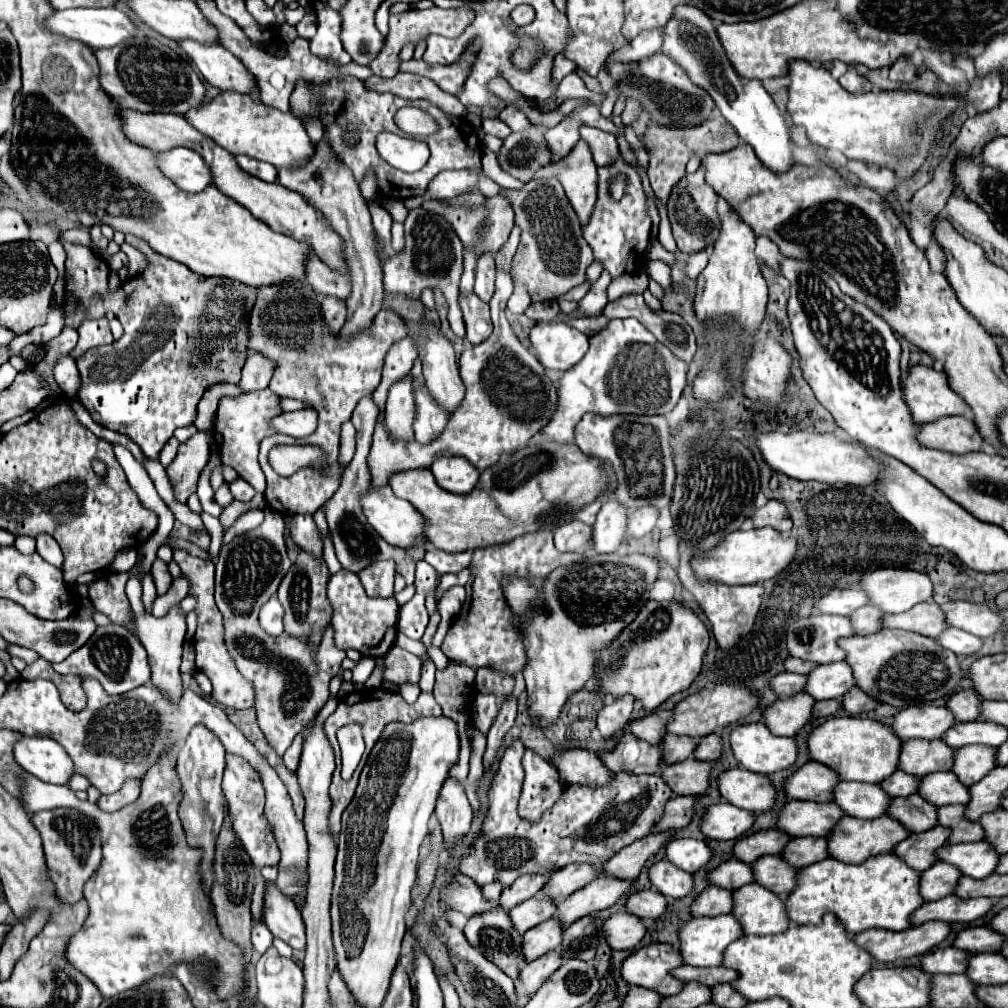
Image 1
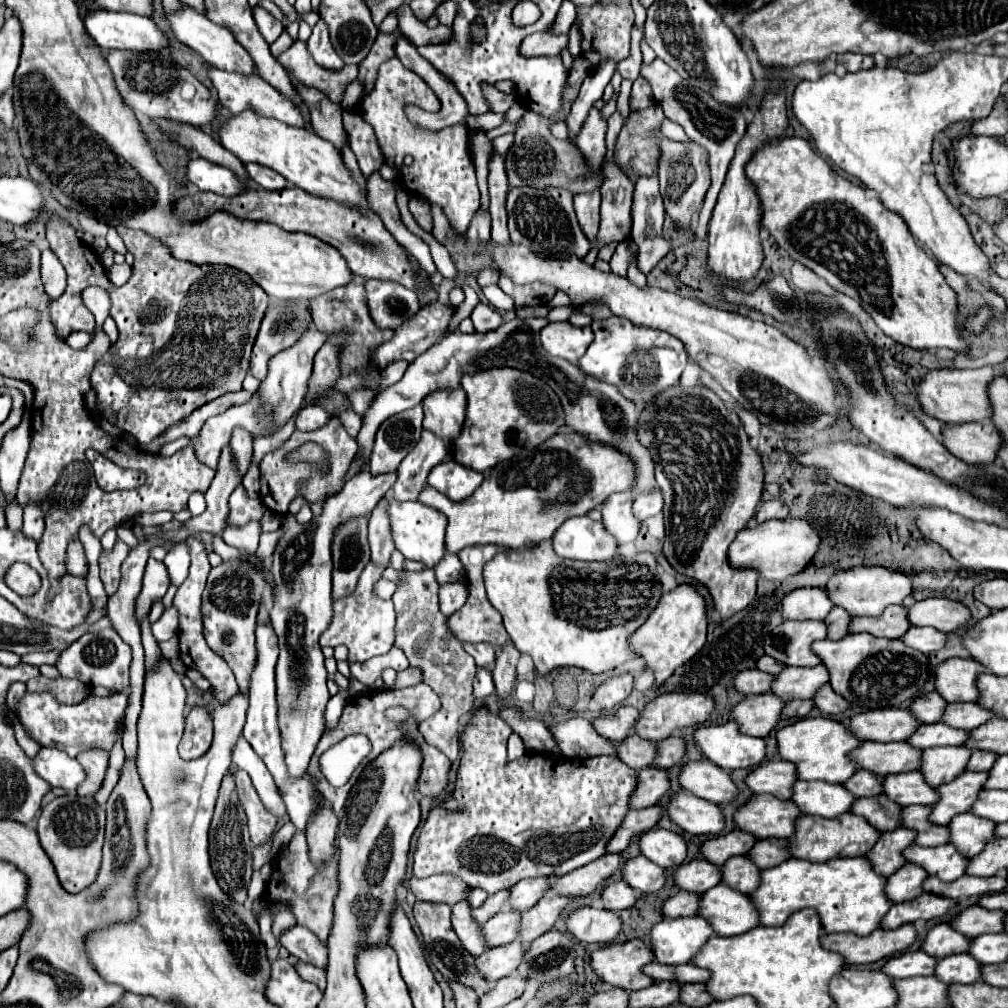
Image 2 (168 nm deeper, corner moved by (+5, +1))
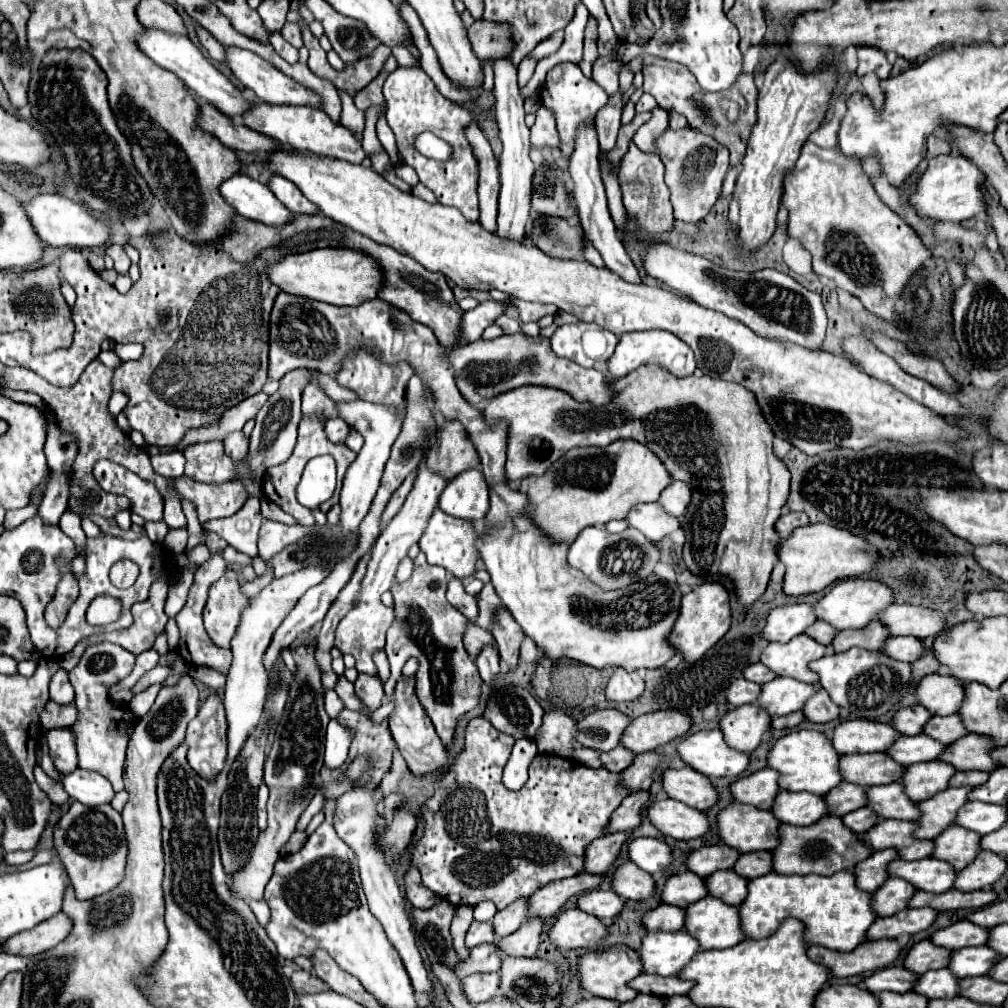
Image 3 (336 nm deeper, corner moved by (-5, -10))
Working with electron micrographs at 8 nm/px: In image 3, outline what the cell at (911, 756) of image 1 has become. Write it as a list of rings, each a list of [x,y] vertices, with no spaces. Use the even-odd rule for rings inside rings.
[[[844,754],[840,756],[840,776],[844,782],[870,788],[872,784],[898,782],[904,766],[896,764],[886,754]]]

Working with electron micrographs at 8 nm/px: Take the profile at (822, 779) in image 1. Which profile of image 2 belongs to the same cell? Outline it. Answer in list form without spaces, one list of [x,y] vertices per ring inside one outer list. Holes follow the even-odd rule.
[[[770,761],[760,765],[746,777],[746,785],[754,793],[770,793],[778,799],[790,799],[794,795],[794,783],[798,781],[796,765],[790,761]]]

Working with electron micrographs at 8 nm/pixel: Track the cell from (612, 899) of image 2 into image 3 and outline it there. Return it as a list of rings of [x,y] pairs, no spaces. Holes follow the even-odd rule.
[[[590,890],[578,898],[578,908],[600,918],[600,920],[612,920],[624,906],[624,900],[616,896],[616,892],[608,890]]]

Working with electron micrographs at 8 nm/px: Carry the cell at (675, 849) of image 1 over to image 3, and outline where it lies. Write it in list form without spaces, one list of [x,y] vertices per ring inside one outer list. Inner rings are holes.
[[[634,838],[628,844],[628,858],[648,874],[662,872],[672,864],[672,850],[658,838]]]

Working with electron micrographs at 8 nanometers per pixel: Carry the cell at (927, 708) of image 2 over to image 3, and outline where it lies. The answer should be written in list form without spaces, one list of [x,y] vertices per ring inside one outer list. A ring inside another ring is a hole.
[[[912,706],[912,708],[900,708],[894,718],[892,718],[892,726],[906,736],[914,736],[920,734],[924,724],[930,720],[930,712],[924,712],[924,708],[920,706]]]

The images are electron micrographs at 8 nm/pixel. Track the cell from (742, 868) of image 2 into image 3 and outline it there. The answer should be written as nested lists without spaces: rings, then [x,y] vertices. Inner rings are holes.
[[[720,870],[712,872],[712,876],[704,878],[704,884],[708,888],[708,894],[714,898],[724,900],[730,906],[738,906],[746,898],[746,878],[734,876],[732,870]]]

